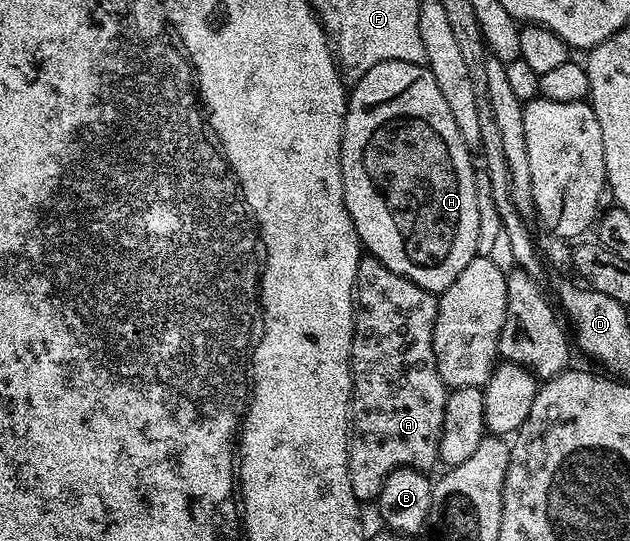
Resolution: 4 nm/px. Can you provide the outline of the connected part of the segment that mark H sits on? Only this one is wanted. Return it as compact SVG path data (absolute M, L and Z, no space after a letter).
M389 60L381 64L373 64L369 72L361 76L361 80L350 87L347 100L347 115L343 125L343 139L341 140L341 176L343 177L343 195L349 216L355 225L355 231L359 237L362 249L370 257L375 258L385 268L413 280L421 288L436 296L443 293L465 272L465 264L469 264L478 255L478 194L475 187L477 166L471 163L473 153L466 147L462 139L461 131L449 112L448 103L444 99L437 83L433 78L433 72L426 65L417 62L402 62L401 60Z

